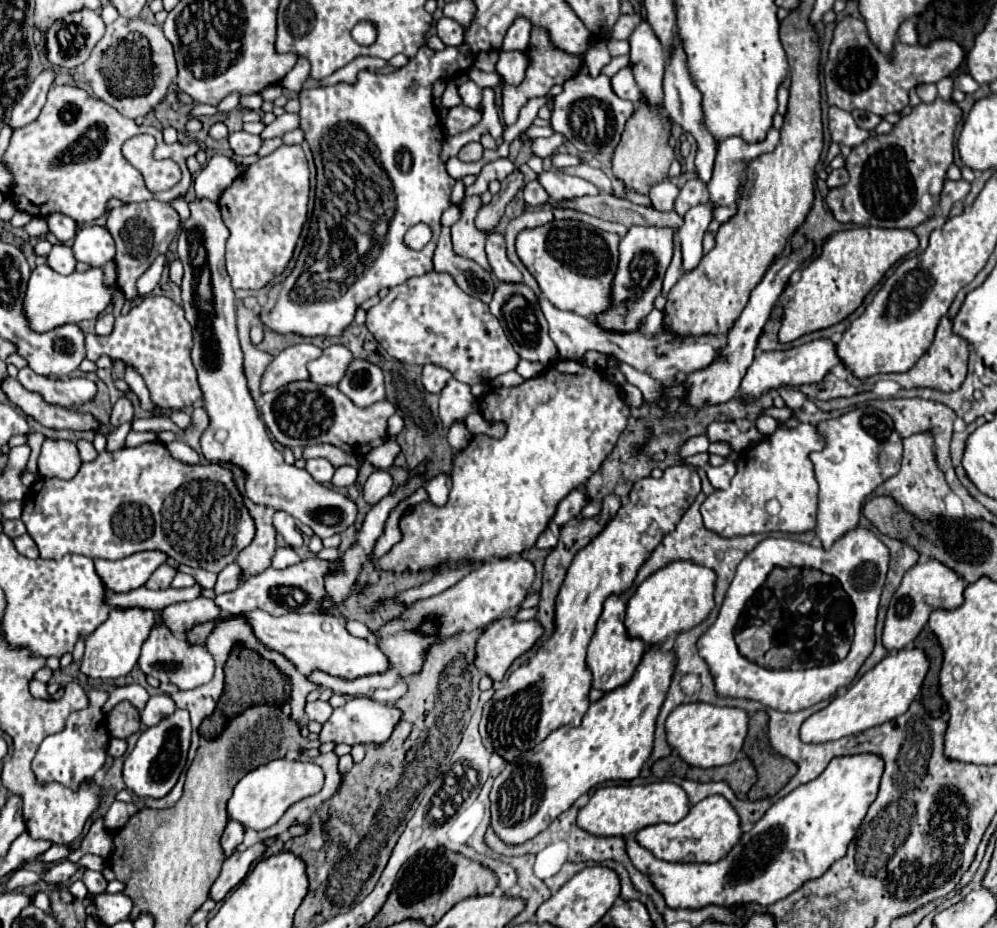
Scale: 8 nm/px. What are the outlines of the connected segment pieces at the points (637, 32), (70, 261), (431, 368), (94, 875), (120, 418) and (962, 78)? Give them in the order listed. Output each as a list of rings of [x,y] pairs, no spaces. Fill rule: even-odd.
[[[646,18],[634,28],[630,42],[632,72],[642,96],[652,106],[662,106],[662,74],[666,66],[666,52]]]
[[[54,244],[52,252],[48,254],[48,266],[52,270],[56,270],[58,274],[72,274],[74,266],[76,266],[76,258],[74,252],[68,244]]]
[[[426,364],[424,370],[422,370],[422,384],[428,392],[440,392],[448,378],[452,378],[452,374],[446,370],[446,368],[440,368],[440,366],[434,366],[434,364]]]
[[[86,870],[84,872],[84,884],[86,884],[86,888],[88,888],[88,892],[90,894],[94,894],[94,896],[98,896],[98,894],[104,894],[106,892],[106,880],[104,880],[104,876],[102,876],[102,872],[92,872],[92,870]]]
[[[120,398],[114,408],[112,408],[112,414],[110,414],[110,426],[112,428],[118,428],[120,424],[124,422],[132,422],[134,414],[132,414],[132,404],[128,398]]]
[[[960,74],[960,76],[954,76],[954,88],[962,90],[964,94],[970,94],[978,90],[978,82],[968,74]]]

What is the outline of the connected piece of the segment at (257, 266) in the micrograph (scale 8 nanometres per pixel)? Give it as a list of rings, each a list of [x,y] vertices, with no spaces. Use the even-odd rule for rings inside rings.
[[[282,144],[272,154],[250,164],[238,180],[226,188],[218,200],[222,220],[230,230],[226,242],[226,270],[232,288],[264,288],[274,276],[280,276],[292,260],[296,242],[308,216],[308,162],[298,144]]]

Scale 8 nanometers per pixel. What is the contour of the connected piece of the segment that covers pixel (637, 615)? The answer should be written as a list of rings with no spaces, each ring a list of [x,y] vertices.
[[[674,560],[650,574],[628,600],[626,608],[626,630],[632,638],[642,638],[644,642],[656,646],[668,636],[690,630],[700,624],[714,608],[714,584],[716,572],[698,566],[692,560]]]

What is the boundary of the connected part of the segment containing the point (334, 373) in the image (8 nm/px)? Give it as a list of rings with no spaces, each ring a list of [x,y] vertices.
[[[334,344],[334,346],[328,346],[320,358],[312,360],[308,364],[308,370],[310,370],[310,380],[314,380],[316,384],[330,384],[330,386],[336,386],[348,364],[352,362],[352,352],[342,346],[342,344]]]

